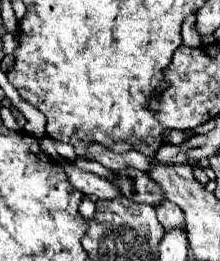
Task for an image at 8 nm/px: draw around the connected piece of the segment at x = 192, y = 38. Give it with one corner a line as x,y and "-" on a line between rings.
188,17
182,23
182,43
188,47
200,47
202,45
202,39
200,39
196,25
194,25
194,17

